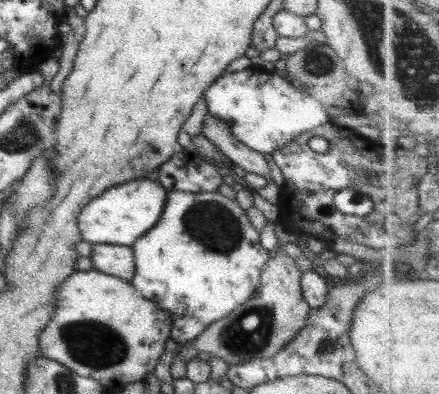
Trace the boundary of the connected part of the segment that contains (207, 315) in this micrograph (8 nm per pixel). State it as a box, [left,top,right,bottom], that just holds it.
[129,191,269,346]

